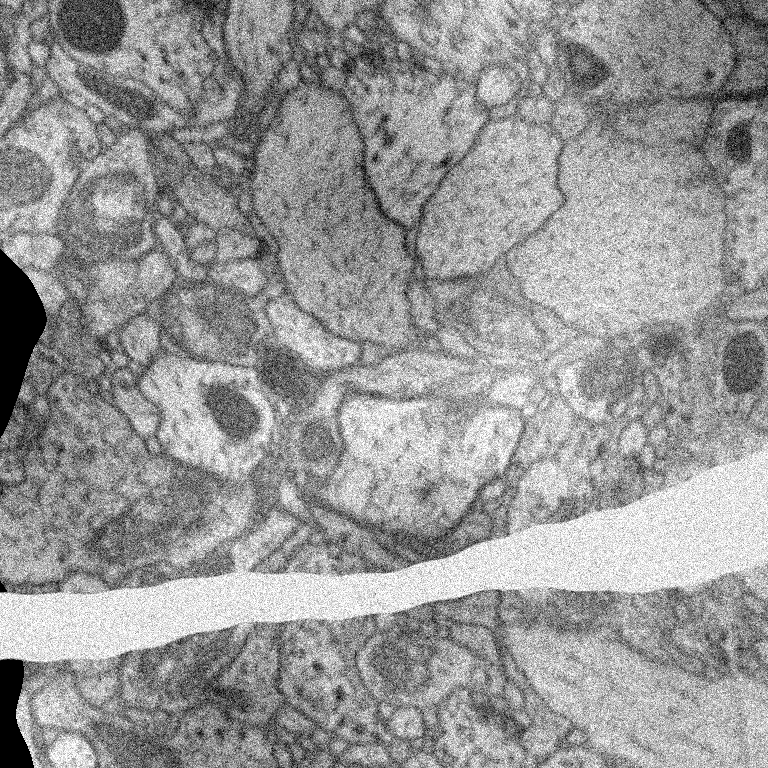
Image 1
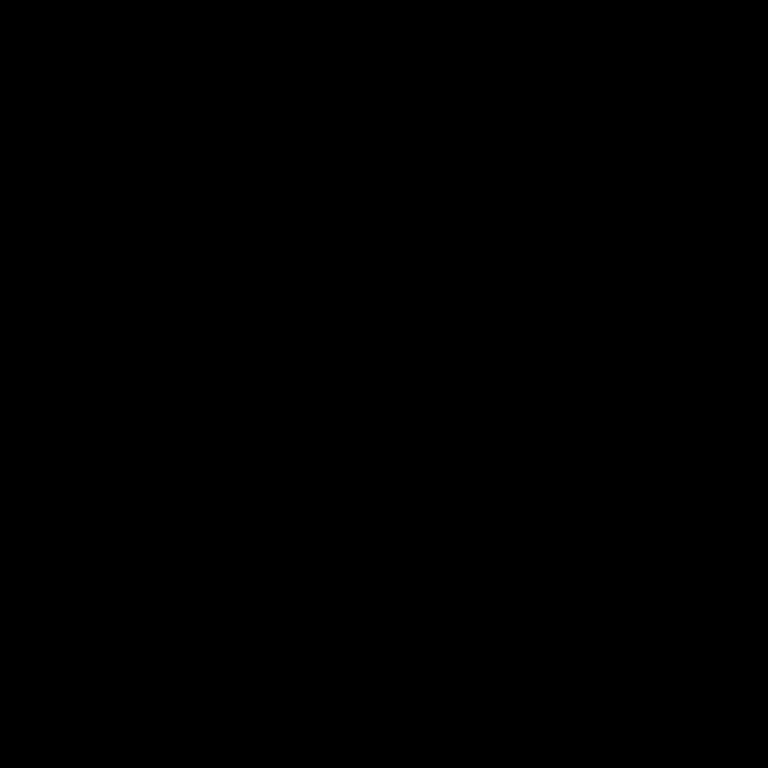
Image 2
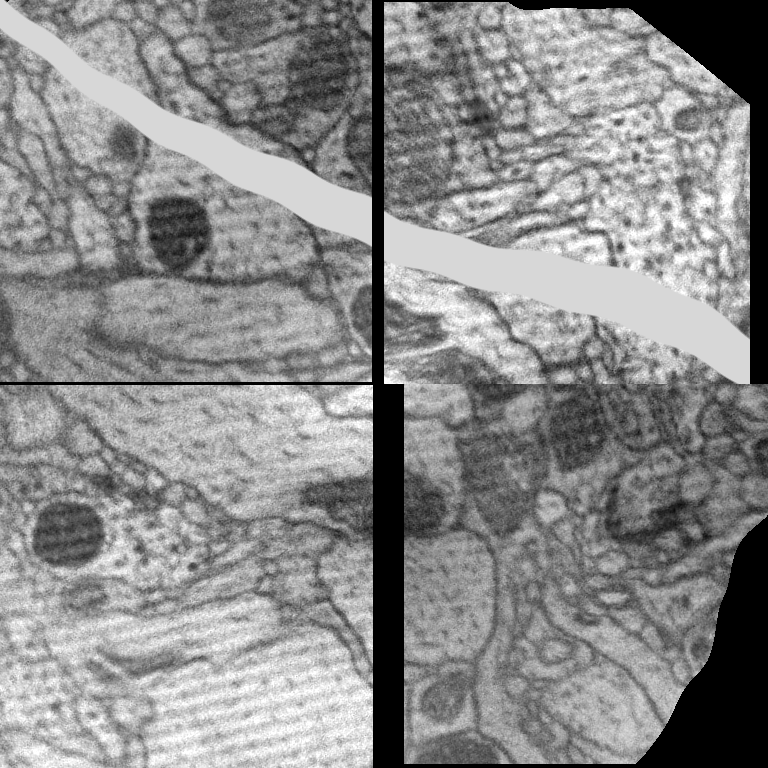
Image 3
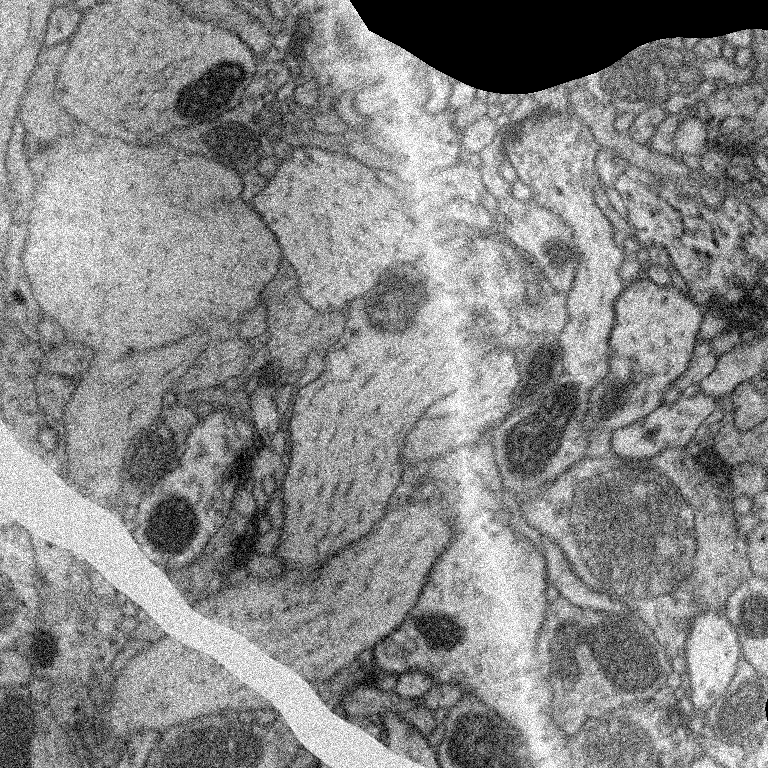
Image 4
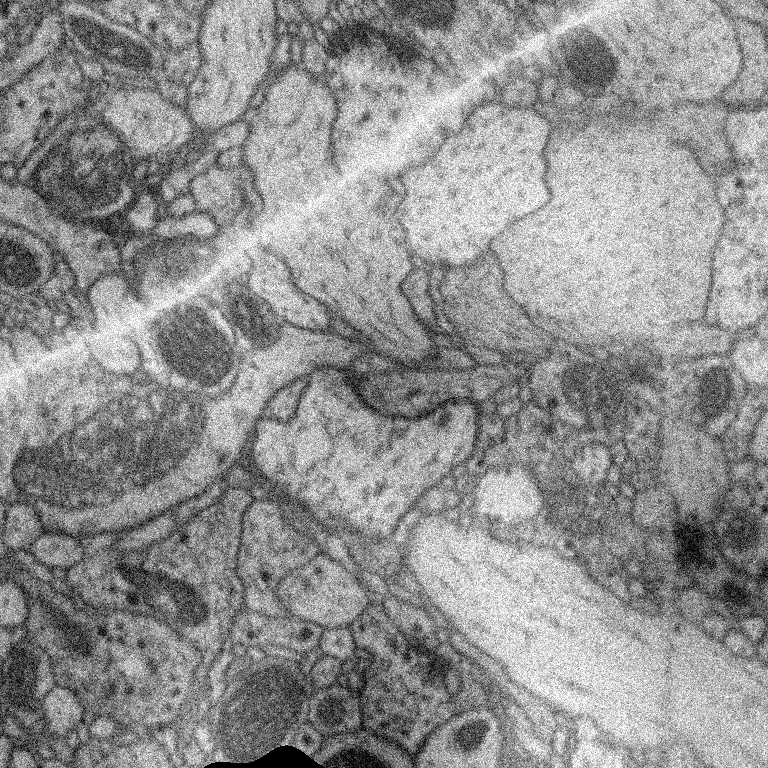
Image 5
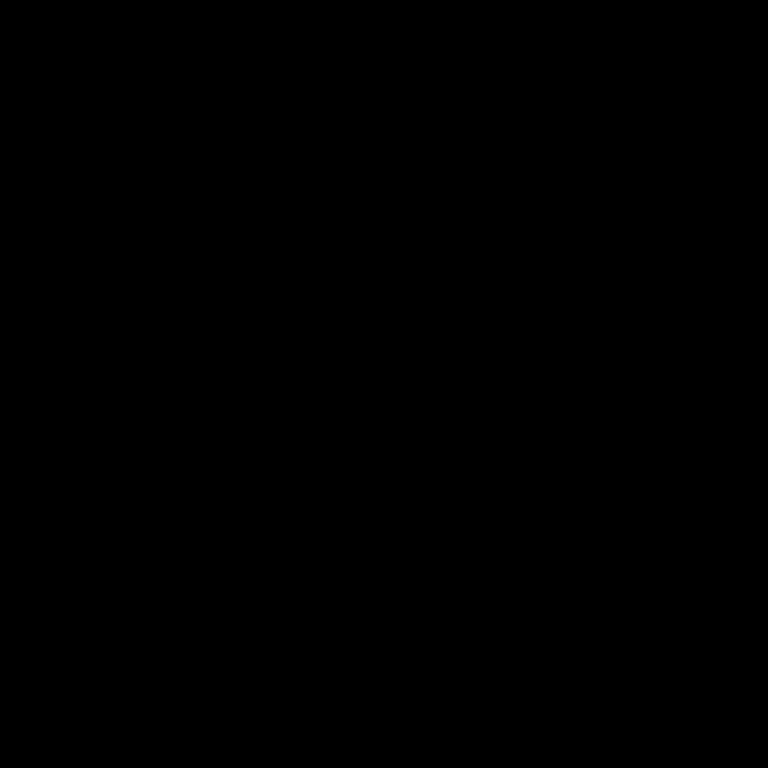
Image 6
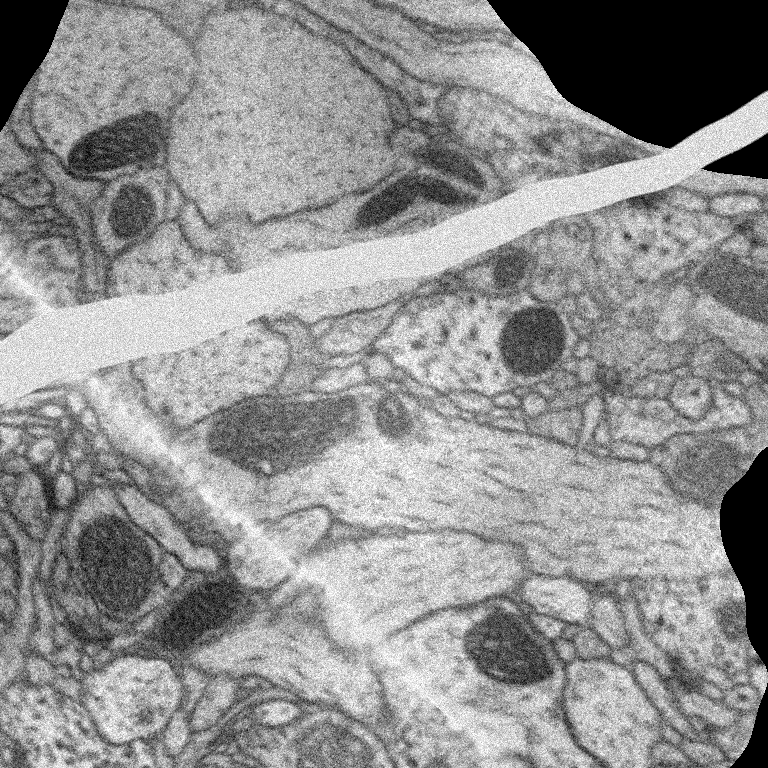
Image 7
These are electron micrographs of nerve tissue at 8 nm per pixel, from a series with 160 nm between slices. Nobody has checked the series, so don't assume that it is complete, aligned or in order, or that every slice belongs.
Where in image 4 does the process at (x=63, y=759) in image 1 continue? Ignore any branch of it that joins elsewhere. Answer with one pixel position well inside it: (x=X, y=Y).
(x=712, y=654)

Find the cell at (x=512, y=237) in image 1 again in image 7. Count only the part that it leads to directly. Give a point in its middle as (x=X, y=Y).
(x=198, y=356)

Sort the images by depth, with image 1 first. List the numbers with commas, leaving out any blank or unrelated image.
1, 5, 4, 3, 7

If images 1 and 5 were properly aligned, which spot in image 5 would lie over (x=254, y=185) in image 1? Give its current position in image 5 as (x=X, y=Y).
(x=235, y=143)

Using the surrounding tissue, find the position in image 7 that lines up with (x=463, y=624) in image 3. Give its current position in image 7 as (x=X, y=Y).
(x=141, y=273)

